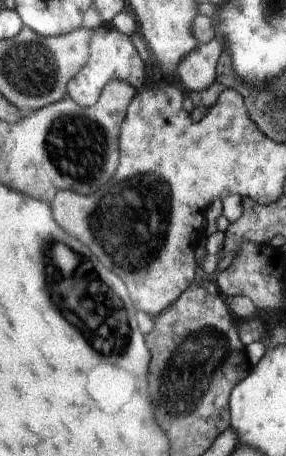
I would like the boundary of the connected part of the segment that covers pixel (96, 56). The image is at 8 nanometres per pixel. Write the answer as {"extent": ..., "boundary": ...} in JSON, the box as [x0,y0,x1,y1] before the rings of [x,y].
{"extent":[69,24,145,108],"boundary":[[[103,24],[97,30],[94,39],[90,40],[90,59],[87,61],[86,66],[70,80],[69,84],[69,98],[87,108],[98,102],[106,84],[110,80],[125,81],[133,86],[135,90],[141,88],[143,82],[145,82],[145,64],[139,58],[139,54],[135,50],[135,46],[131,44],[131,40],[111,24],[107,26]]]}

